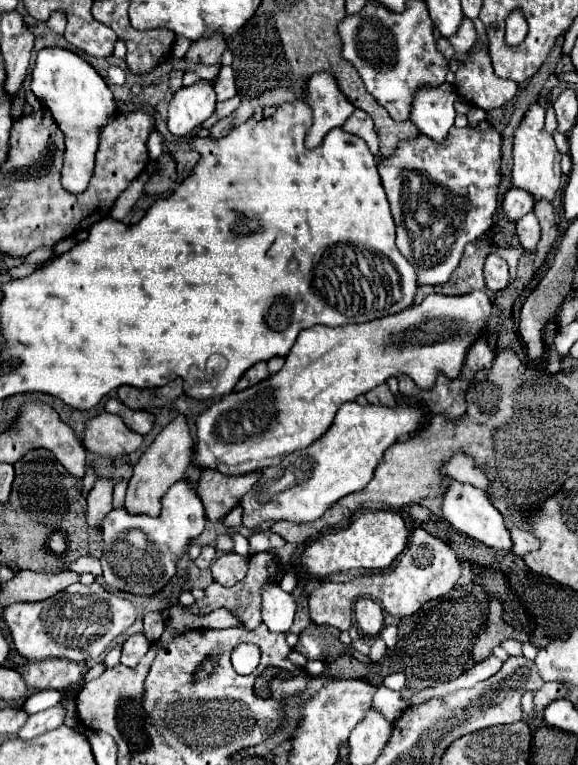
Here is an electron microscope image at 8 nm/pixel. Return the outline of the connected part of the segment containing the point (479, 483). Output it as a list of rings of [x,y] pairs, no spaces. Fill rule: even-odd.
[[[465,453],[453,455],[449,461],[445,461],[441,465],[441,473],[449,475],[449,477],[461,481],[461,483],[471,483],[471,485],[483,489],[489,495],[491,479],[485,475],[485,471],[481,471],[477,467],[477,463],[473,463],[471,455],[465,455]]]

